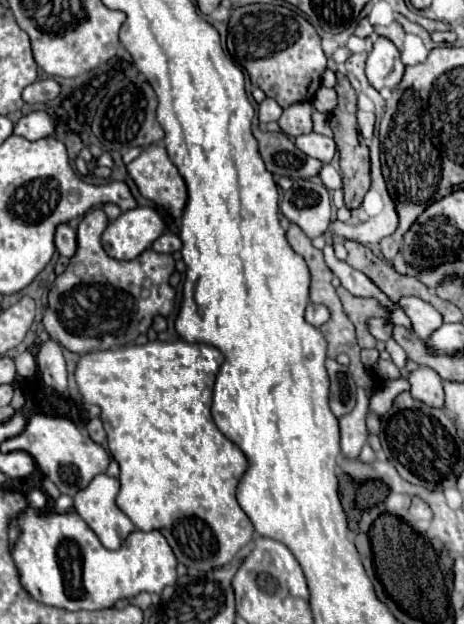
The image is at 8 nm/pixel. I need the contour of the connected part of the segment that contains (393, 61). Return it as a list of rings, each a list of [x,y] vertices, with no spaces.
[[[377,37],[373,43],[373,49],[367,57],[367,79],[375,89],[381,87],[397,87],[405,65],[401,61],[401,53],[395,47],[395,43],[387,37]]]

